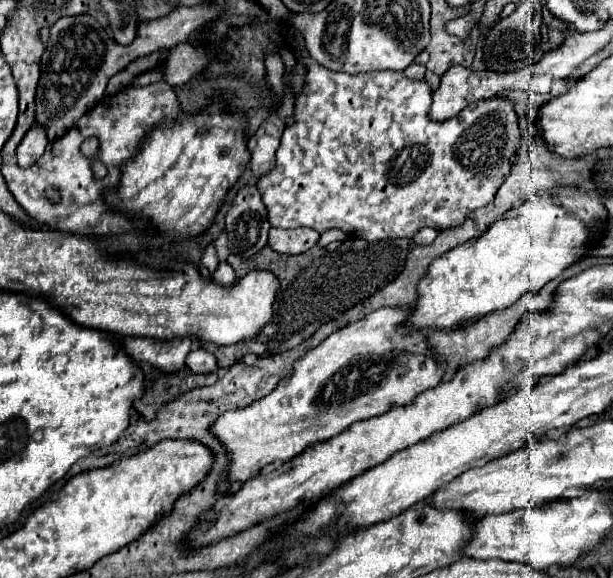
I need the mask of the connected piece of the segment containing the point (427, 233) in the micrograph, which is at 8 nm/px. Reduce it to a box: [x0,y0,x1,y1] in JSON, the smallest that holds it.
[413,228,437,246]

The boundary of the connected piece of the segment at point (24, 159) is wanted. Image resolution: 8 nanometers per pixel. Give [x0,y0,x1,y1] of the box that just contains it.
[17,124,49,166]

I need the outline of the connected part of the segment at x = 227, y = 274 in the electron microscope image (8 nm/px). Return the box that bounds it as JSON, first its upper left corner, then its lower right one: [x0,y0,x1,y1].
[213,262,235,286]

